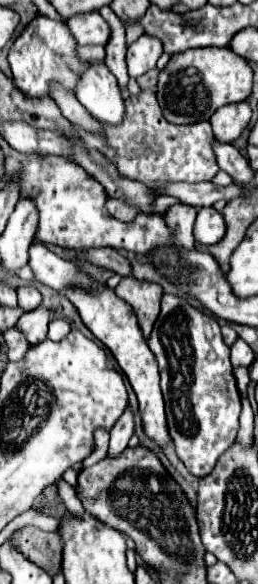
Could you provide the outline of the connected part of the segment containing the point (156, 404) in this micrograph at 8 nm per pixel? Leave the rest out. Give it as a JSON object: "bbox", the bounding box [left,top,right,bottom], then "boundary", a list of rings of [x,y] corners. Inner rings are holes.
{"bbox":[65,284,169,448],"boundary":[[[101,284],[103,290],[83,290],[83,288],[67,288],[65,296],[73,302],[73,306],[79,310],[85,326],[111,350],[115,360],[119,362],[121,370],[129,378],[137,398],[139,398],[139,410],[143,418],[143,428],[149,438],[153,438],[161,448],[169,442],[167,434],[167,422],[165,422],[165,404],[159,388],[159,370],[157,370],[157,360],[155,354],[151,352],[139,324],[133,308],[121,300],[111,288]]]}

